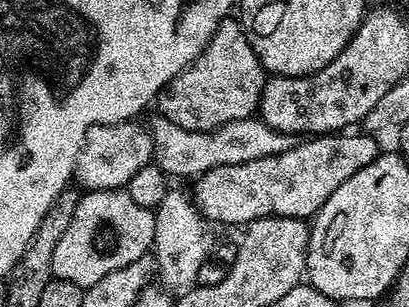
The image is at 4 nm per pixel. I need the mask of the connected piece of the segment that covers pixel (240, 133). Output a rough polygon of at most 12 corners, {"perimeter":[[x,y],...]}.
{"perimeter":[[259,116],[216,130],[153,118],[154,162],[173,179],[278,156],[298,142]]}

